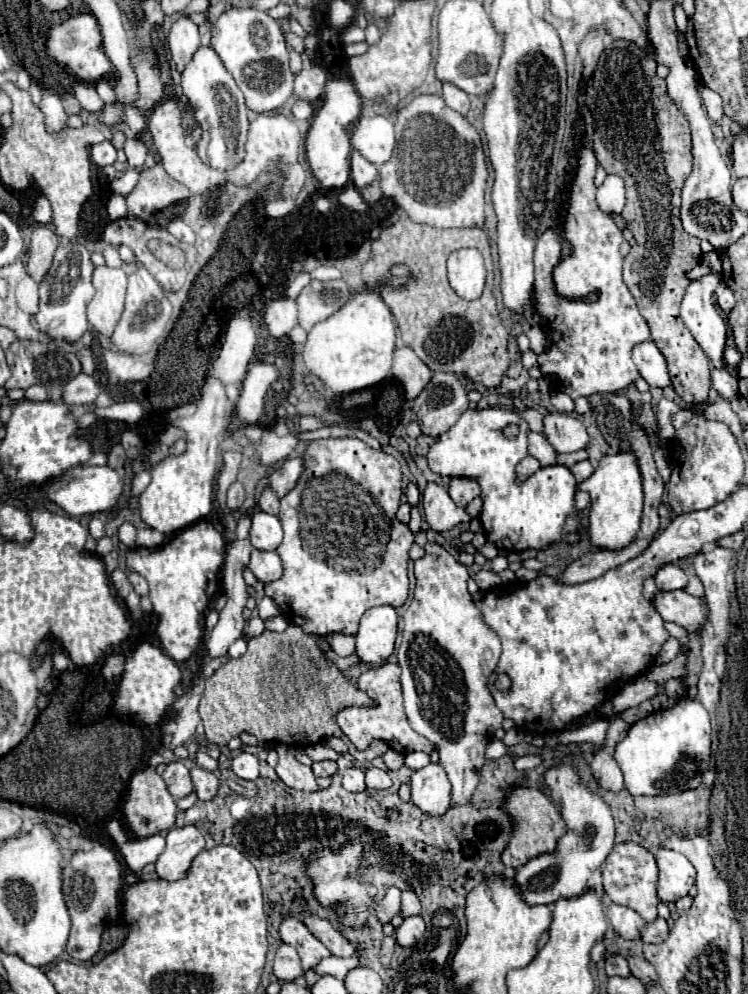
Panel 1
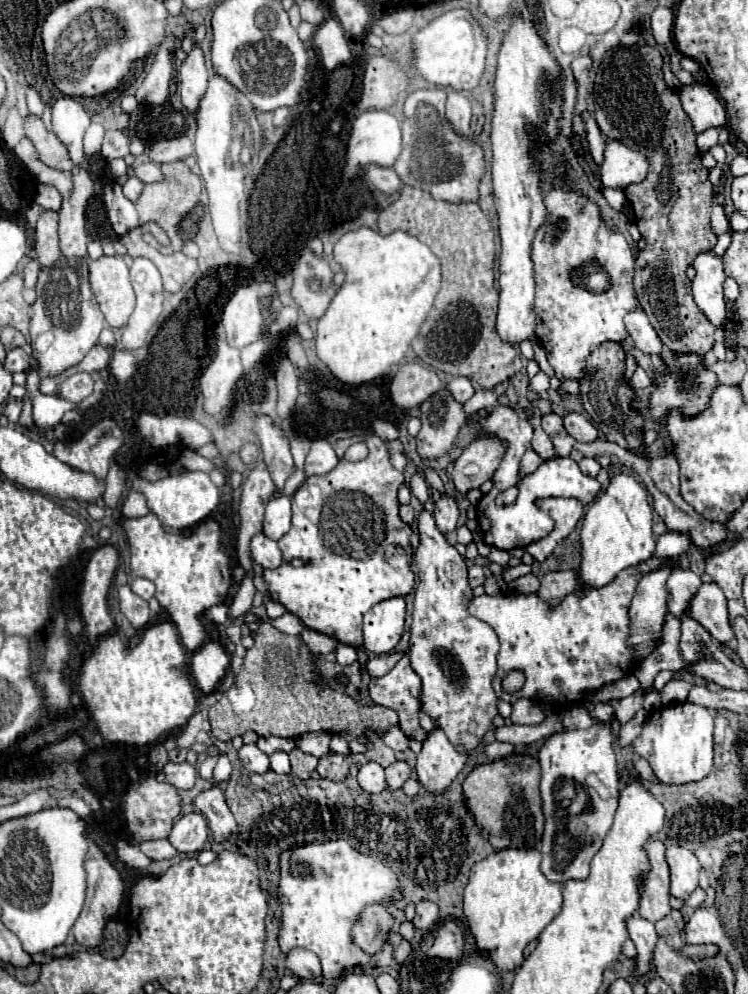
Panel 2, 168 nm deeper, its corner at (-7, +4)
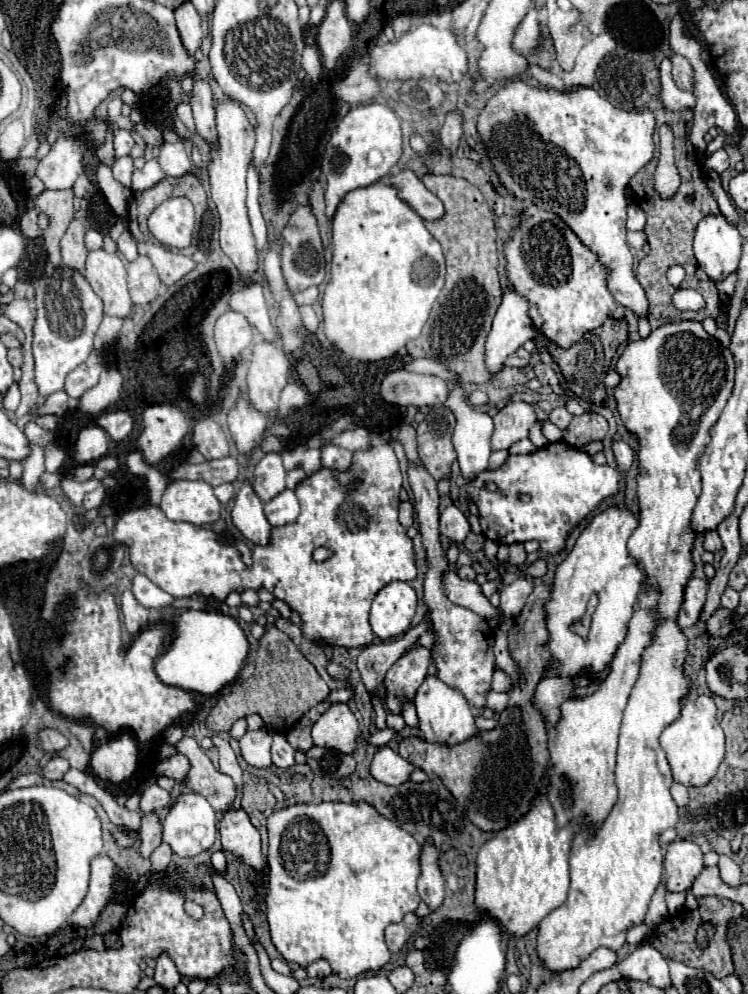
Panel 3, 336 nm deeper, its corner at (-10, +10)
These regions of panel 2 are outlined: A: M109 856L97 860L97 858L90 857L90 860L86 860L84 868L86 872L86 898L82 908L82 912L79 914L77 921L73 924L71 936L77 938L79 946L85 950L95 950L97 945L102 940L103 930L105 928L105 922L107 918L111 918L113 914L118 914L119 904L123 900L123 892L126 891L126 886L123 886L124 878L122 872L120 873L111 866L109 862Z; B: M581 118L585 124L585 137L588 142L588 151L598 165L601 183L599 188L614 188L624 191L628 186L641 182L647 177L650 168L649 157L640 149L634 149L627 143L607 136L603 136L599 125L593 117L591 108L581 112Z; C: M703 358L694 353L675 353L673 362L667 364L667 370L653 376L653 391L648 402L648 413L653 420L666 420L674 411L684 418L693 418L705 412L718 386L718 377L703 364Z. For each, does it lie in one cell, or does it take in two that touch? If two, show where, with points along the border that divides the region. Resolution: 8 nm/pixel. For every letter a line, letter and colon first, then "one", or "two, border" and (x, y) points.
A: one
B: two, border (603, 136), (604, 147), (600, 165)
C: one

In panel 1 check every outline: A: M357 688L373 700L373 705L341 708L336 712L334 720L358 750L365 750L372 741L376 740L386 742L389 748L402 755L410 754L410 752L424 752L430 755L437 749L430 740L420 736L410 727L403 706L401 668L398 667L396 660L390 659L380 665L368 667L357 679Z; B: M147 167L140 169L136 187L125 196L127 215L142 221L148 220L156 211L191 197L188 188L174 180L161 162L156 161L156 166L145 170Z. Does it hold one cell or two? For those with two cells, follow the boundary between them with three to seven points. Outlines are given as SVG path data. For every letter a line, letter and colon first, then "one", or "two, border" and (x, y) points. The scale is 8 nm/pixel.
A: one
B: one

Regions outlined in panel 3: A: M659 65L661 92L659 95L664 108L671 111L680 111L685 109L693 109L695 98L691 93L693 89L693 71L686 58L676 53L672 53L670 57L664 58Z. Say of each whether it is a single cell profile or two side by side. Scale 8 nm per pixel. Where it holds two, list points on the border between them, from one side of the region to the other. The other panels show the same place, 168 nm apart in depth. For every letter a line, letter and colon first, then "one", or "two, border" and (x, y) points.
A: two, border (669, 58), (673, 81), (681, 89), (690, 91)

